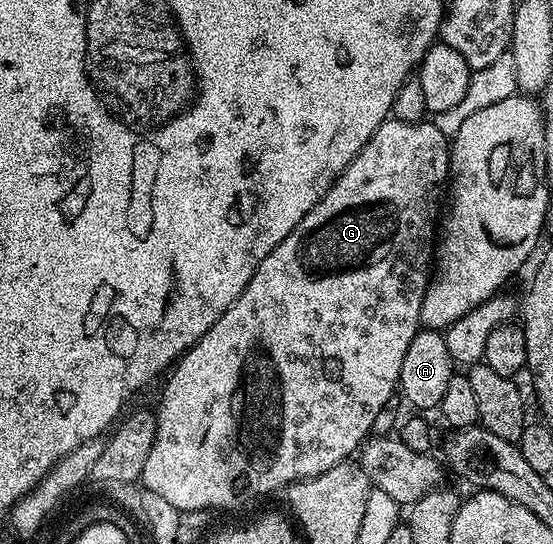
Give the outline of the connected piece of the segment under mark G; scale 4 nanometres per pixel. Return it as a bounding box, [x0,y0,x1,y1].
[142,119,450,511]

